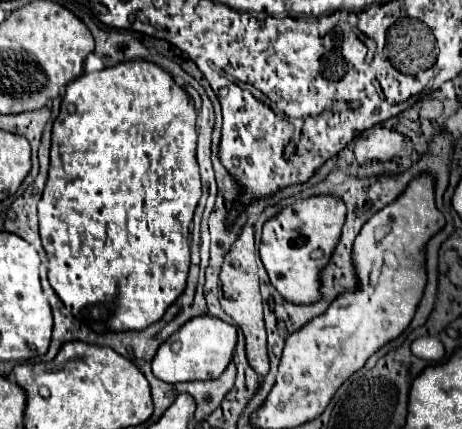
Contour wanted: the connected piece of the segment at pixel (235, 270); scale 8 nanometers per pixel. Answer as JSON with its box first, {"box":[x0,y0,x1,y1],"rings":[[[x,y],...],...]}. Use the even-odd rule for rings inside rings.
{"box":[221,226,269,376],"rings":[[[243,226],[239,238],[233,242],[231,250],[225,254],[223,266],[221,266],[221,308],[235,320],[235,324],[241,328],[245,342],[247,342],[247,360],[251,368],[265,376],[269,372],[269,356],[267,356],[267,342],[265,342],[265,322],[263,322],[263,304],[259,294],[259,276],[257,276],[257,262],[255,262],[255,242],[253,242],[253,226]]]}

